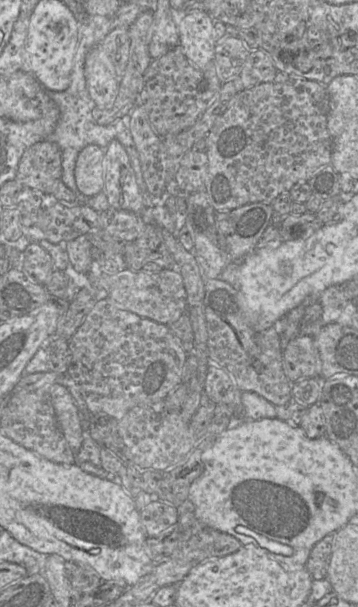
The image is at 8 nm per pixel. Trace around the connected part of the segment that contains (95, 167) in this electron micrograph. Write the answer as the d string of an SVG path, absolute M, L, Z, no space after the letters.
M98 145L84 147L76 160L75 181L79 191L87 197L103 192L104 149Z

